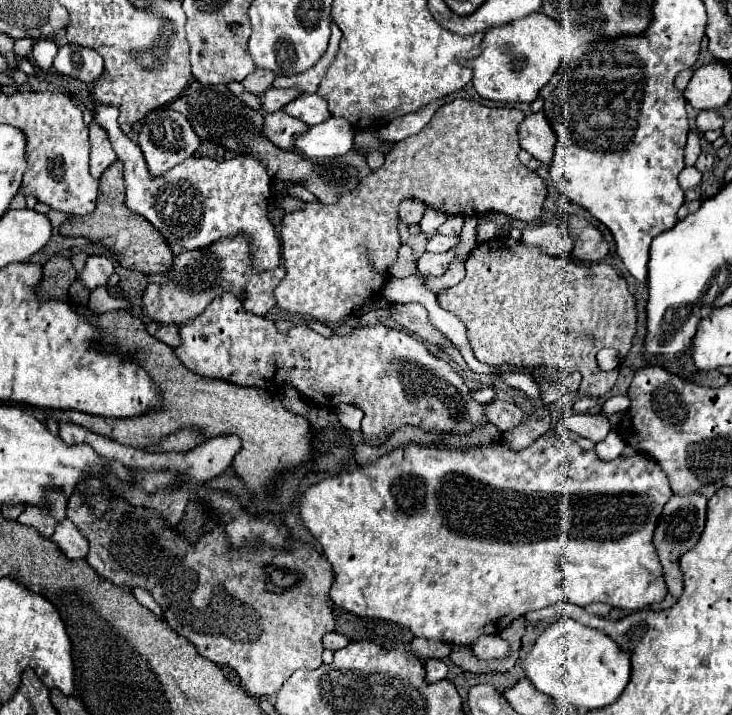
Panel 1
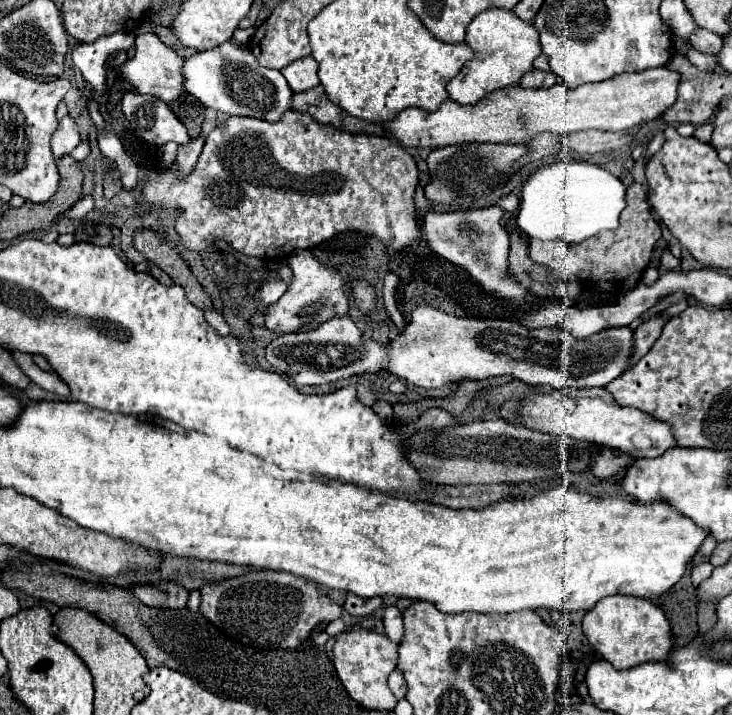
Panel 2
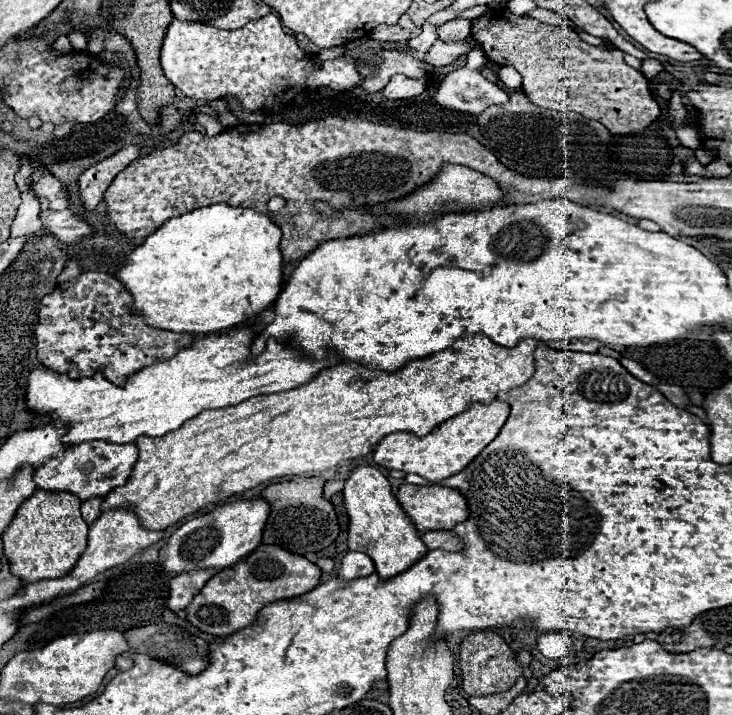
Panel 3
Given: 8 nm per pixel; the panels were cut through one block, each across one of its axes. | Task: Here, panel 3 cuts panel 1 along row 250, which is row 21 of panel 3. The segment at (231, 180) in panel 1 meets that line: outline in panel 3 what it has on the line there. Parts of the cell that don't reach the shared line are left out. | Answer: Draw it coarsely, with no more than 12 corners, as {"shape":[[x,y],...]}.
{"shape":[[274,14],[238,30],[172,20],[160,62],[186,96],[246,112],[362,82],[320,68]]}

